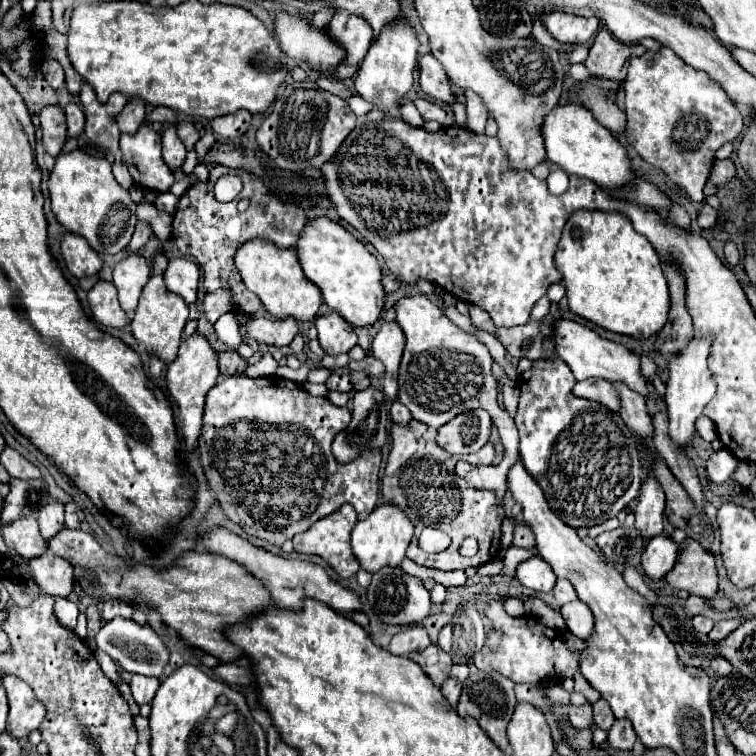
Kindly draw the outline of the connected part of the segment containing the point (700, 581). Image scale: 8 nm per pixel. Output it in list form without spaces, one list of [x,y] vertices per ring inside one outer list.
[[[686,538],[680,544],[676,566],[664,578],[676,590],[688,590],[690,594],[704,596],[708,600],[718,592],[714,556],[692,538]]]

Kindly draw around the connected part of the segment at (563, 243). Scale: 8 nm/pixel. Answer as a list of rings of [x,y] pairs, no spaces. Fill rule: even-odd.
[[[588,210],[574,212],[564,224],[554,260],[556,260],[556,268],[564,274],[562,284],[566,286],[566,298],[568,298],[570,310],[576,316],[586,318],[604,330],[626,334],[632,338],[650,338],[658,334],[666,324],[670,298],[668,298],[668,286],[666,286],[660,258],[654,246],[644,236],[636,234],[636,230],[632,228],[630,220],[624,214],[588,212]]]

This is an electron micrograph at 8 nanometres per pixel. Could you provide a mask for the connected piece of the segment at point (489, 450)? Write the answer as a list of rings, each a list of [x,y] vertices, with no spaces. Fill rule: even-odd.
[[[486,444],[486,446],[476,454],[478,460],[474,460],[474,464],[478,464],[478,466],[490,466],[490,464],[494,462],[494,456],[496,456],[494,446],[492,446],[492,444]]]

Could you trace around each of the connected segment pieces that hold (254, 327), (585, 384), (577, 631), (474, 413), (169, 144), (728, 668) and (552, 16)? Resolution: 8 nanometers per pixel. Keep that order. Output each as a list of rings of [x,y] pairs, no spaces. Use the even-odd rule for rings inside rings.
[[[254,318],[244,330],[244,336],[256,340],[264,346],[284,348],[292,342],[292,338],[298,334],[298,322],[292,322],[292,318],[272,320],[272,318]]]
[[[582,380],[582,382],[576,382],[574,390],[572,390],[576,396],[580,398],[588,398],[588,400],[596,400],[600,402],[602,406],[608,406],[612,412],[618,412],[620,410],[620,396],[616,392],[616,388],[606,382],[606,380]]]
[[[576,600],[576,602],[568,602],[564,606],[560,606],[560,614],[566,622],[566,628],[576,636],[576,638],[588,638],[592,634],[592,626],[594,626],[594,618],[590,608]]]
[[[468,410],[438,430],[438,444],[452,454],[478,452],[490,438],[492,418],[486,410]]]
[[[170,126],[162,132],[162,158],[170,170],[174,170],[174,172],[182,170],[182,164],[186,158],[186,148],[180,142],[174,126]]]
[[[714,658],[711,662],[711,668],[718,676],[728,676],[734,670],[732,664],[728,660],[724,660],[724,658]]]
[[[550,12],[544,16],[542,24],[546,30],[564,44],[586,44],[598,32],[598,18],[582,18],[566,12]]]

